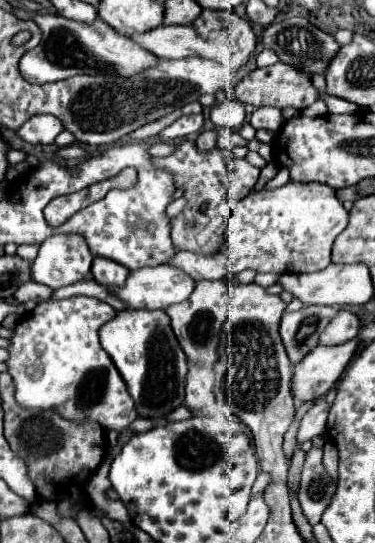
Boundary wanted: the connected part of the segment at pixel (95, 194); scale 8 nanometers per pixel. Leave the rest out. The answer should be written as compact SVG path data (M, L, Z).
M129 168L131 170L131 178L125 178L125 170L121 170L117 176L109 178L109 180L103 180L103 182L97 182L81 192L75 192L75 194L65 194L65 196L57 196L53 198L47 206L45 206L45 220L49 226L61 226L65 224L75 212L79 212L81 208L89 206L91 202L95 200L101 200L109 190L113 188L131 188L137 184L137 170L135 168Z

